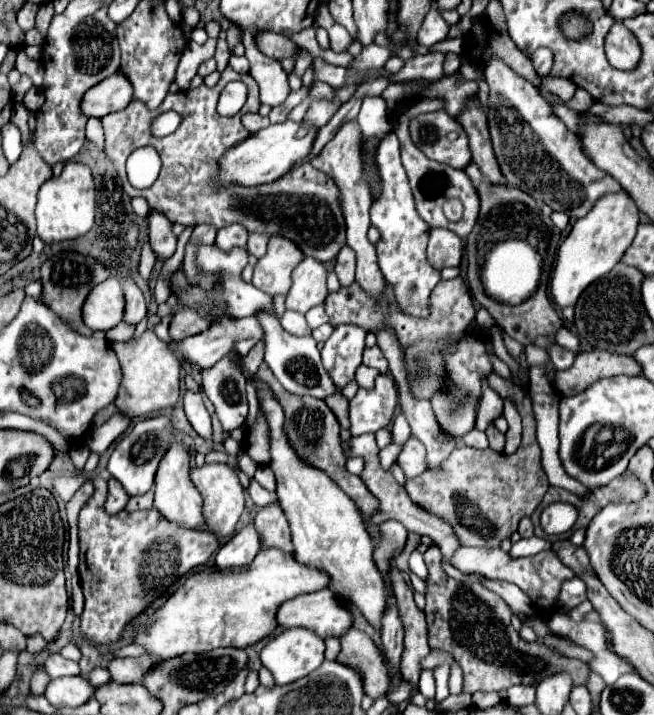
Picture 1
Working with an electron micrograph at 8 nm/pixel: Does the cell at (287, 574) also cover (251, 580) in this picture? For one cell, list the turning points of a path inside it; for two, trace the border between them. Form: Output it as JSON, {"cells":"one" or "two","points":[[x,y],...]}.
{"cells":"one","points":[[269,575]]}

